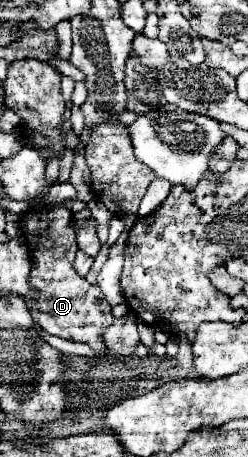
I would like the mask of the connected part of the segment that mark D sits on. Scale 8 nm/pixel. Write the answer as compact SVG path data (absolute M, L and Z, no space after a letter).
M42 204L38 208L30 208L20 220L20 230L24 242L28 244L28 254L32 256L32 272L28 282L36 288L38 298L26 300L28 310L34 316L34 322L52 336L86 342L92 350L104 352L106 346L102 342L102 332L114 322L112 308L104 300L104 294L96 284L88 284L75 272L73 263L76 252L76 232L74 232L74 216L62 204Z

